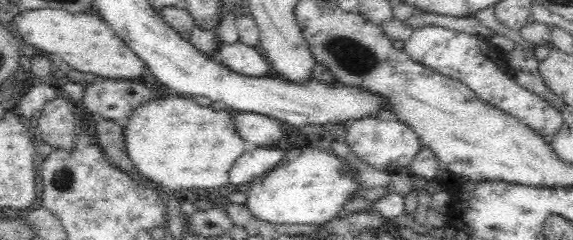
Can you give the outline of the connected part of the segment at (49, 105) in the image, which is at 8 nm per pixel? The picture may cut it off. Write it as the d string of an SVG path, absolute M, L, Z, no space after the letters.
M64 94L53 98L47 102L38 113L41 129L45 132L43 141L53 147L53 149L63 149L72 151L76 149L76 141L78 140L77 118L72 112L73 102Z

